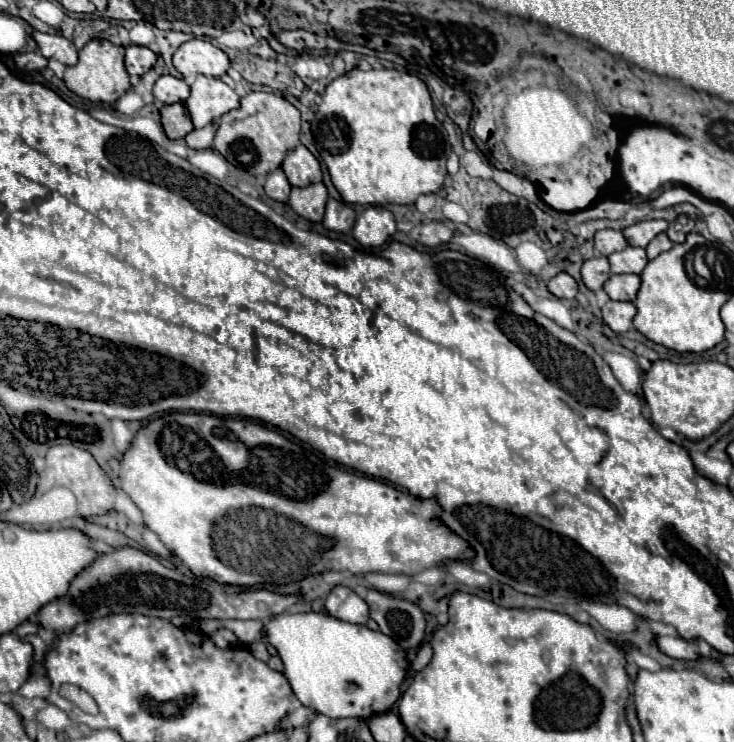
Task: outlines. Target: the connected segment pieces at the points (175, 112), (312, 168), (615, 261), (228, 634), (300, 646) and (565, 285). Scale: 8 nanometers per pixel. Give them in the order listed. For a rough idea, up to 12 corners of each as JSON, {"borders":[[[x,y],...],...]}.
{"borders":[[[185,104],[161,108],[167,138],[185,138],[193,130]],[[303,144],[281,168],[291,186],[321,182],[321,166]],[[627,246],[609,256],[611,274],[641,274],[643,248]],[[225,628],[213,634],[213,642],[219,648],[231,646],[235,638],[231,630]],[[281,612],[261,630],[297,700],[369,720],[407,652],[367,626]],[[565,272],[547,282],[557,298],[575,298],[577,282]]]}

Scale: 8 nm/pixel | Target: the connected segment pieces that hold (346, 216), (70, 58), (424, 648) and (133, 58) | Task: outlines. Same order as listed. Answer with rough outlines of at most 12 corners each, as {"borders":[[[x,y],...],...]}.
{"borders":[[[329,198],[323,226],[351,232],[355,212]],[[59,34],[31,36],[45,58],[77,64],[77,48]],[[423,642],[417,658],[411,662],[413,670],[421,670],[429,664],[433,648]],[[127,46],[125,68],[143,76],[157,56],[145,46]]]}

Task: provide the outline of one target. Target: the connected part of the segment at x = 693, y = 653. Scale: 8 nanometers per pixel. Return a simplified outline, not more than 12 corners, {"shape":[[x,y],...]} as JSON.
{"shape":[[657,636],[657,648],[681,660],[699,658],[695,642]]}

